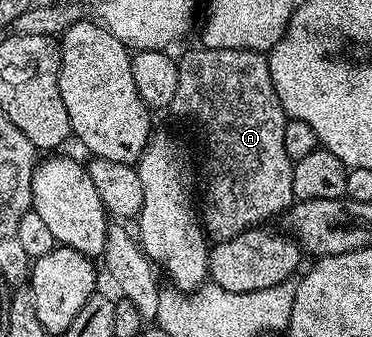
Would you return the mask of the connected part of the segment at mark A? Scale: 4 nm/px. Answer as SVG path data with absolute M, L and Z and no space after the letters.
M200 49L193 51L190 55L180 56L177 64L179 73L179 85L173 98L173 107L181 110L189 119L194 119L201 126L201 131L205 134L205 143L209 146L209 184L205 187L205 211L203 207L203 230L210 240L220 241L230 239L239 233L250 230L254 225L264 224L264 219L269 219L272 215L280 216L293 206L293 165L295 160L287 157L287 148L283 145L283 129L287 122L287 116L283 105L275 91L275 85L269 72L268 58L260 51L240 51L239 49Z

